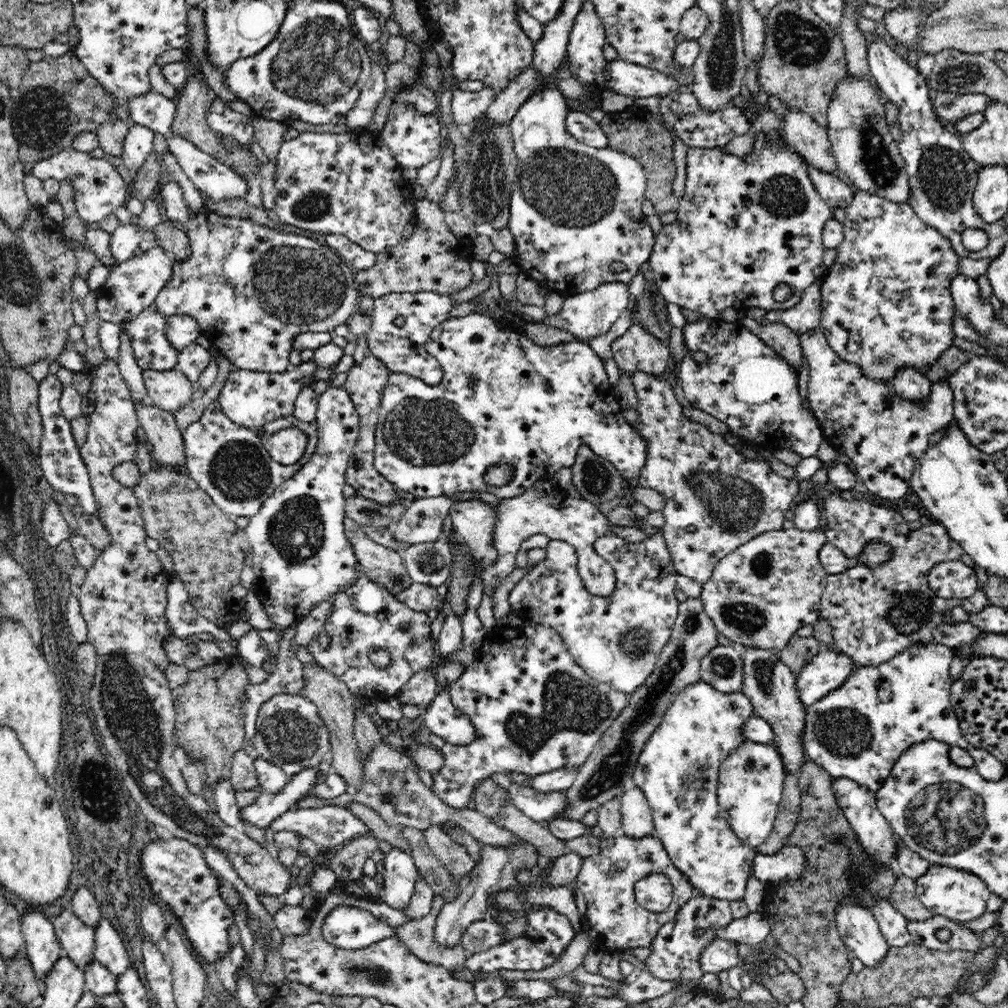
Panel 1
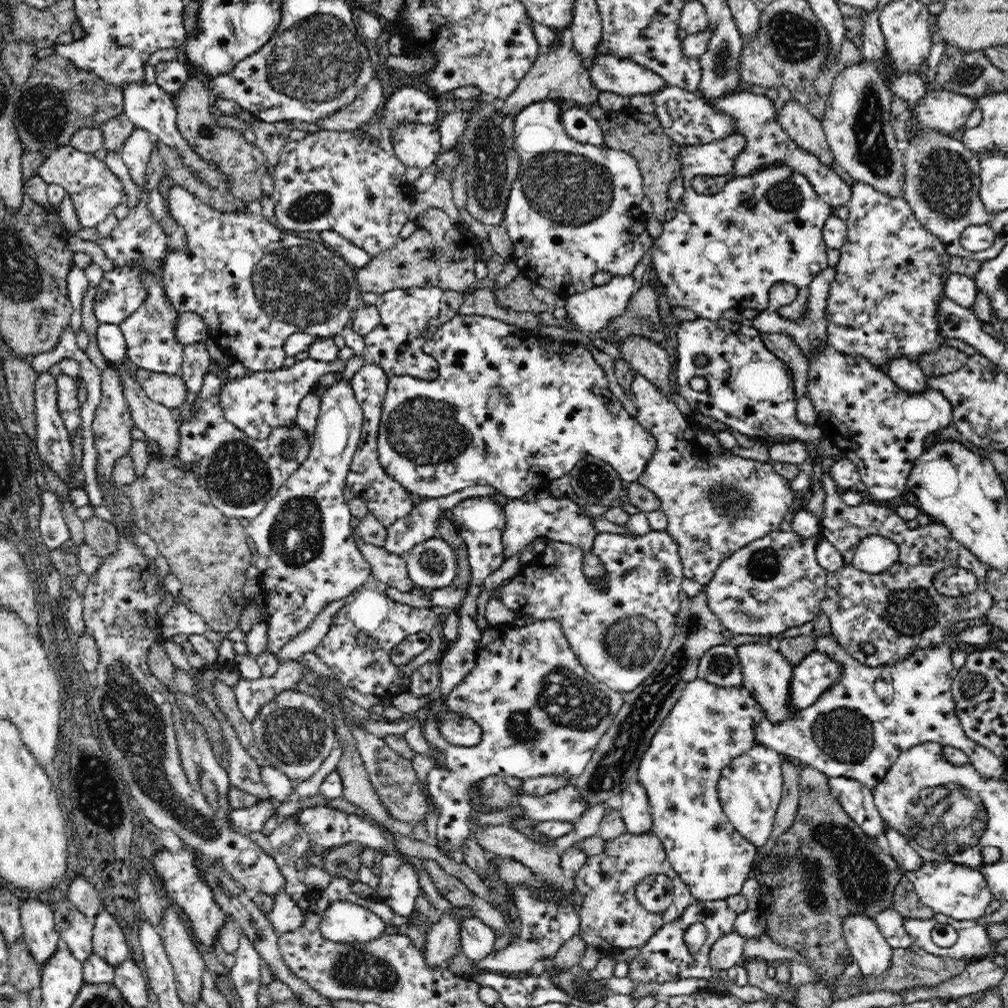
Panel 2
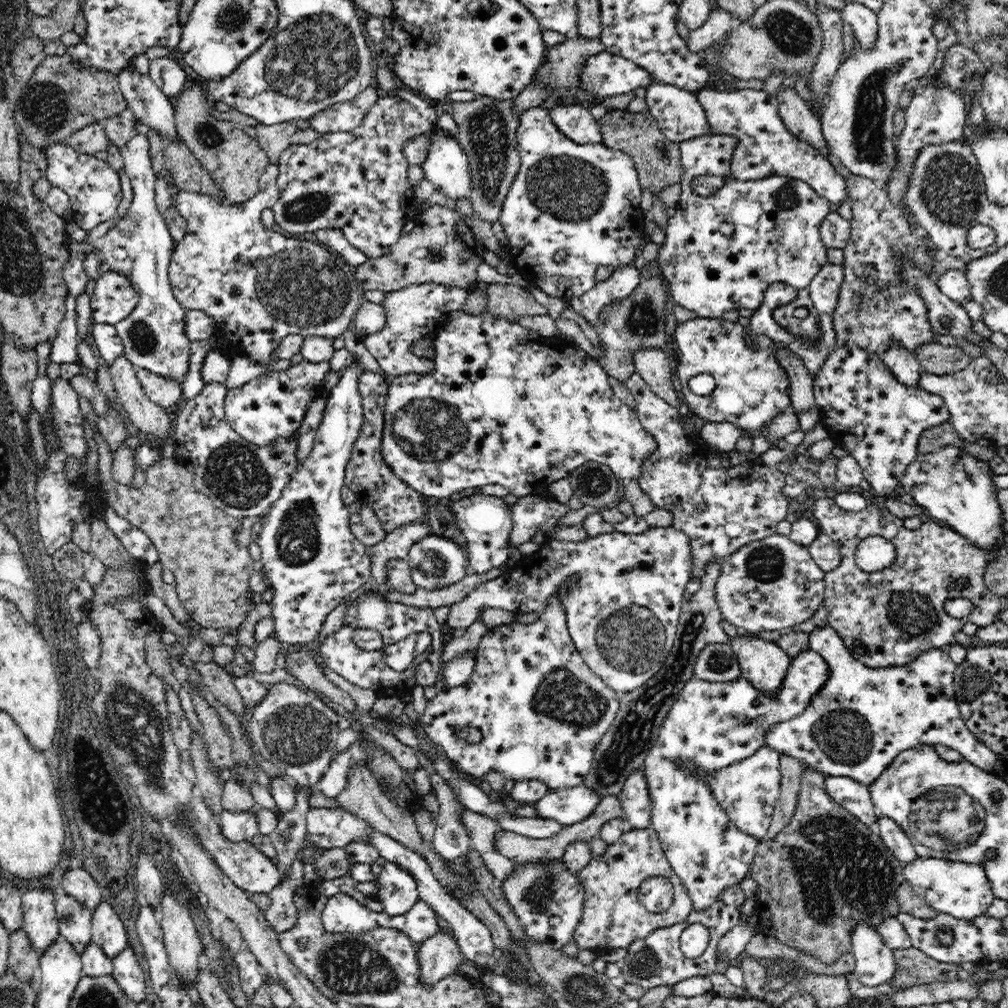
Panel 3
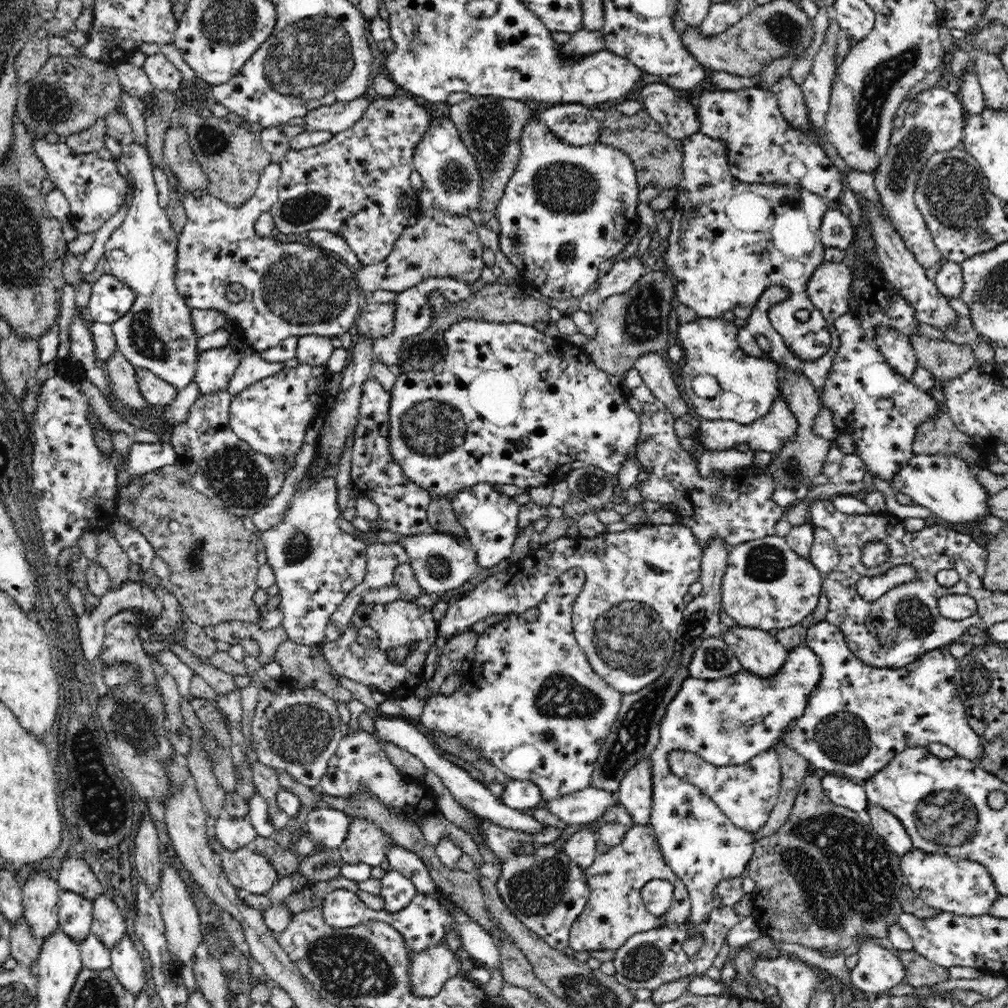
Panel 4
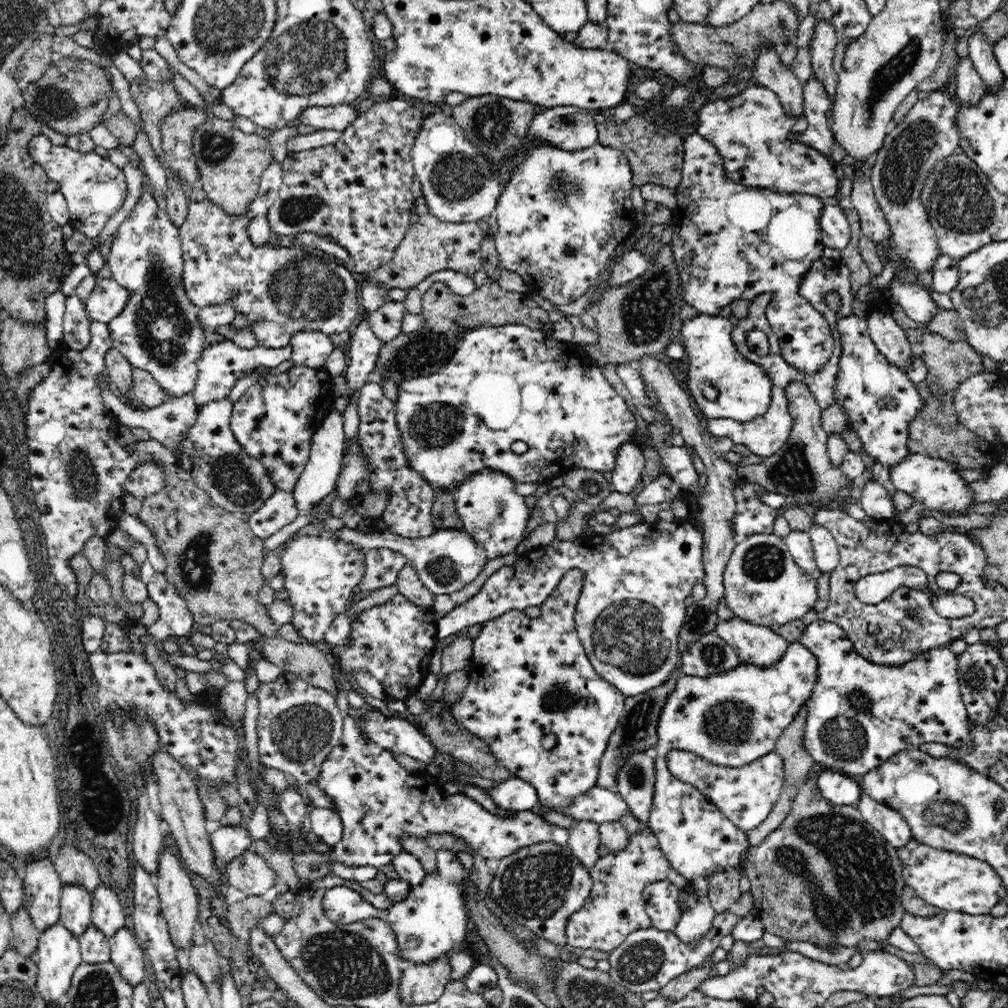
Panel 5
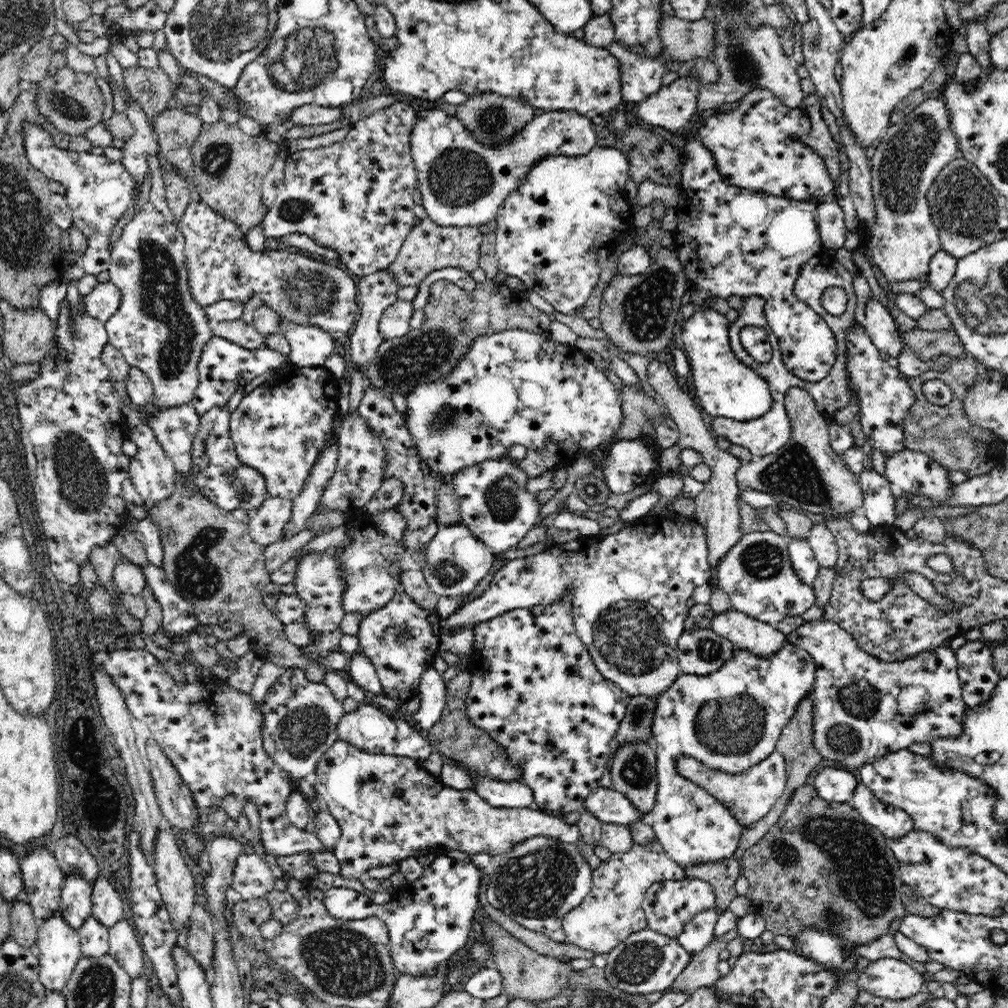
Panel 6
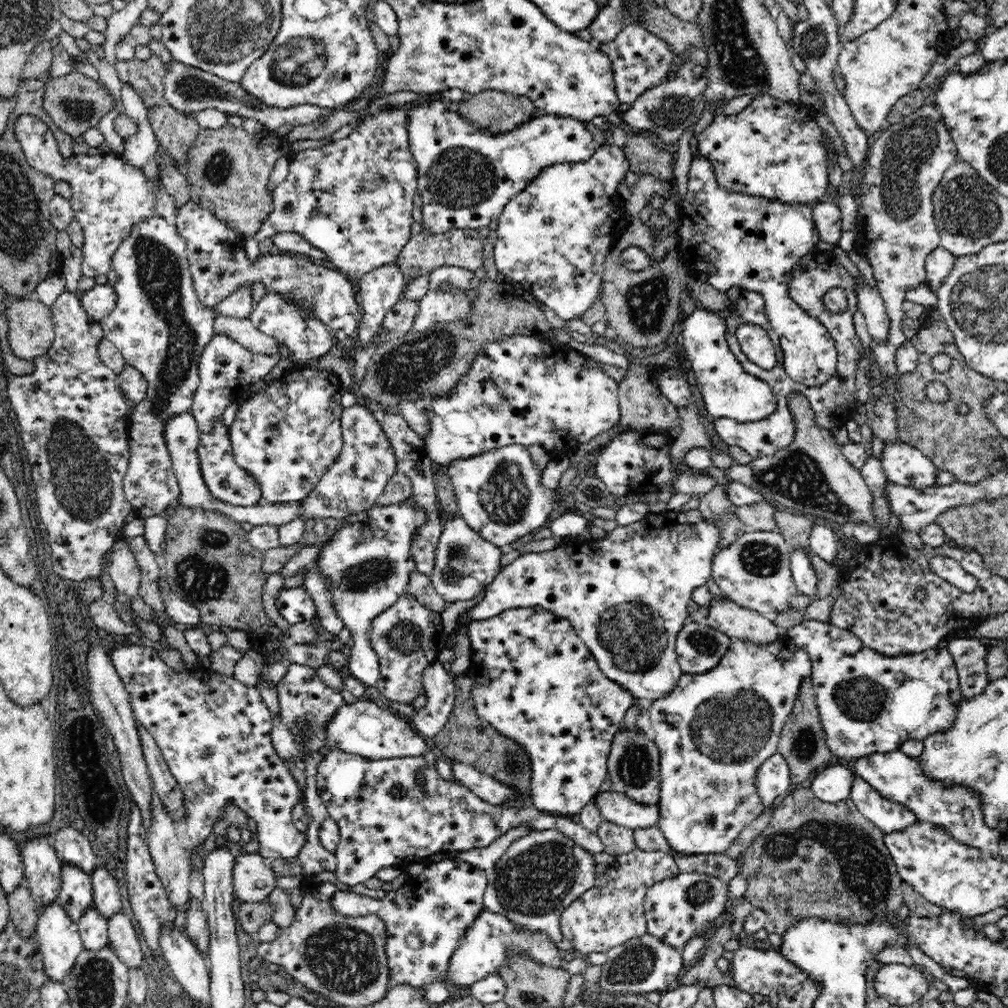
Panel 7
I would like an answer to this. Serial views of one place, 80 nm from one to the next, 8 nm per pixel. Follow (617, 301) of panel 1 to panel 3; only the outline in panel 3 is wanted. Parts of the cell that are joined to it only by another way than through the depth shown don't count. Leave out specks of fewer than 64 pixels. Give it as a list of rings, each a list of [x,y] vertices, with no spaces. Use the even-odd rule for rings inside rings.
[[[634,263],[616,267],[611,276],[595,285],[582,296],[567,302],[572,310],[582,315],[588,323],[596,326],[601,317],[601,310],[614,301],[622,300],[640,284],[640,271]]]

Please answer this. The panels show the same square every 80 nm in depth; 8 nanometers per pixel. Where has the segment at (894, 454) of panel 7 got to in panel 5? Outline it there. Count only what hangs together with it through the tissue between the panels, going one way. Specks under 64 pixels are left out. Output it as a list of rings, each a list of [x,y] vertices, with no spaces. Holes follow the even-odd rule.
[[[910,453],[894,468],[890,468],[889,474],[894,490],[904,491],[910,495],[915,504],[922,504],[932,510],[942,511],[943,514],[951,512],[951,514],[960,513],[965,516],[970,512],[969,508],[978,504],[978,501],[972,497],[970,484],[960,477],[960,471],[960,468],[956,467],[952,461]]]

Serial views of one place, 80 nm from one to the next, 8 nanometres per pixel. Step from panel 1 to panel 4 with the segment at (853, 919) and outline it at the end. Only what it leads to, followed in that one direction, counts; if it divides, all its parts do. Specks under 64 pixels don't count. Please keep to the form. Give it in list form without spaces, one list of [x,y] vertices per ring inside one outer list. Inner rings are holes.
[[[865,935],[858,940],[861,943],[858,965],[853,970],[850,970],[850,982],[855,988],[861,990],[866,997],[875,997],[882,994],[887,994],[890,988],[902,985],[906,979],[906,968],[899,960],[898,955],[894,951],[886,950],[876,944],[874,938],[870,935]]]

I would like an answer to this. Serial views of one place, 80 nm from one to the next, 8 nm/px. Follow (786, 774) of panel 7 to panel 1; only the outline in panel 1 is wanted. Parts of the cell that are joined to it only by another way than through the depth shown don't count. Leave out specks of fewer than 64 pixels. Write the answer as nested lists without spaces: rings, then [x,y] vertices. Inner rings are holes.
[[[744,740],[720,766],[716,784],[718,810],[742,843],[757,847],[772,832],[783,792],[785,770],[776,746]]]

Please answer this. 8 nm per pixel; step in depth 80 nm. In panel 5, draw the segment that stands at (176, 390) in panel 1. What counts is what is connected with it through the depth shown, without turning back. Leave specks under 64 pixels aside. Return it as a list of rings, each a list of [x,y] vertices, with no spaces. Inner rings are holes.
[[[133,367],[131,394],[135,403],[145,404],[148,408],[160,406],[172,398],[147,370],[136,367]]]

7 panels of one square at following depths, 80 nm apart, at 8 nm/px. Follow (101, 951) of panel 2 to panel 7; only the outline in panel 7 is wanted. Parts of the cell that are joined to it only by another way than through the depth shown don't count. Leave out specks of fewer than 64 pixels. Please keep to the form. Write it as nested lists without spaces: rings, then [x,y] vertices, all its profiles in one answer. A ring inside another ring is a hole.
[[[97,866],[92,872],[93,907],[100,917],[110,920],[122,910],[122,894],[116,880],[105,867]]]

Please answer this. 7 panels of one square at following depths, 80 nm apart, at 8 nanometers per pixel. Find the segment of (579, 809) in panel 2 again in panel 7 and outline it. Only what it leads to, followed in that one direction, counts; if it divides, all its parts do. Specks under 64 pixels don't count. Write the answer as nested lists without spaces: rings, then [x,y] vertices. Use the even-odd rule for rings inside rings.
[[[612,790],[599,791],[593,798],[606,821],[615,822],[633,831],[636,828],[658,827],[658,818],[660,818],[658,804],[643,805],[625,794]]]

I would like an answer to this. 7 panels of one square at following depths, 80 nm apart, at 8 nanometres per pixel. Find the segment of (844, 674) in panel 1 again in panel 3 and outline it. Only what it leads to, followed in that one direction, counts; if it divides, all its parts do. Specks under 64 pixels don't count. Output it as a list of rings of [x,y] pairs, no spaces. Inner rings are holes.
[[[808,649],[798,653],[796,657],[791,658],[790,666],[784,675],[782,684],[775,693],[760,693],[760,691],[758,691],[758,689],[756,689],[756,687],[754,687],[754,685],[744,677],[737,678],[730,682],[708,682],[706,680],[692,678],[686,682],[678,696],[677,702],[674,702],[672,709],[670,709],[669,713],[666,715],[656,742],[654,742],[654,746],[652,746],[650,752],[646,755],[642,771],[644,771],[646,781],[648,781],[652,815],[651,827],[658,833],[663,853],[668,859],[672,870],[680,877],[680,880],[687,888],[688,894],[693,903],[694,911],[701,912],[707,910],[711,904],[718,901],[718,895],[722,891],[725,891],[729,886],[741,883],[742,880],[748,878],[750,863],[754,860],[756,849],[759,845],[758,839],[754,838],[754,836],[750,836],[750,834],[746,834],[746,832],[742,832],[736,825],[734,825],[734,823],[732,823],[725,811],[722,810],[719,802],[712,799],[711,790],[709,789],[707,782],[705,782],[701,776],[730,766],[731,764],[734,764],[734,762],[740,762],[742,759],[748,758],[750,755],[754,754],[758,748],[765,746],[766,739],[764,738],[766,736],[766,732],[768,732],[768,728],[771,728],[774,724],[778,724],[778,722],[786,722],[786,720],[790,720],[790,718],[800,716],[800,714],[810,706],[810,702],[814,697],[814,694],[824,686],[826,679],[829,679],[829,666],[827,665],[827,662],[816,651]]]

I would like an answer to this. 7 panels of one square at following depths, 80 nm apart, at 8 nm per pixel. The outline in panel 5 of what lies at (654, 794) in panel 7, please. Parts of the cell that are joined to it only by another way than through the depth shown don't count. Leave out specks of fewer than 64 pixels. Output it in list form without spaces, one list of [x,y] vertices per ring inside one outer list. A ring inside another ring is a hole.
[[[642,751],[631,754],[619,768],[616,789],[626,801],[630,814],[646,824],[653,805],[655,788],[655,754]]]

